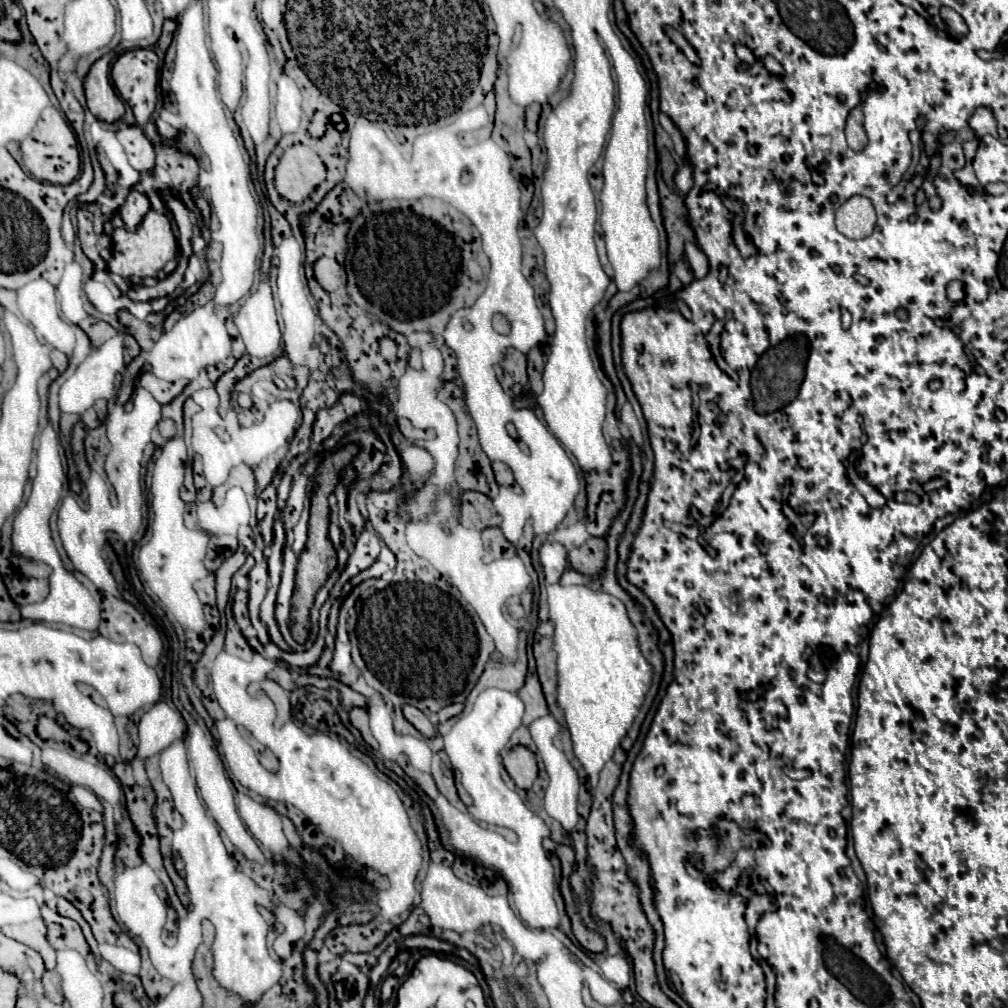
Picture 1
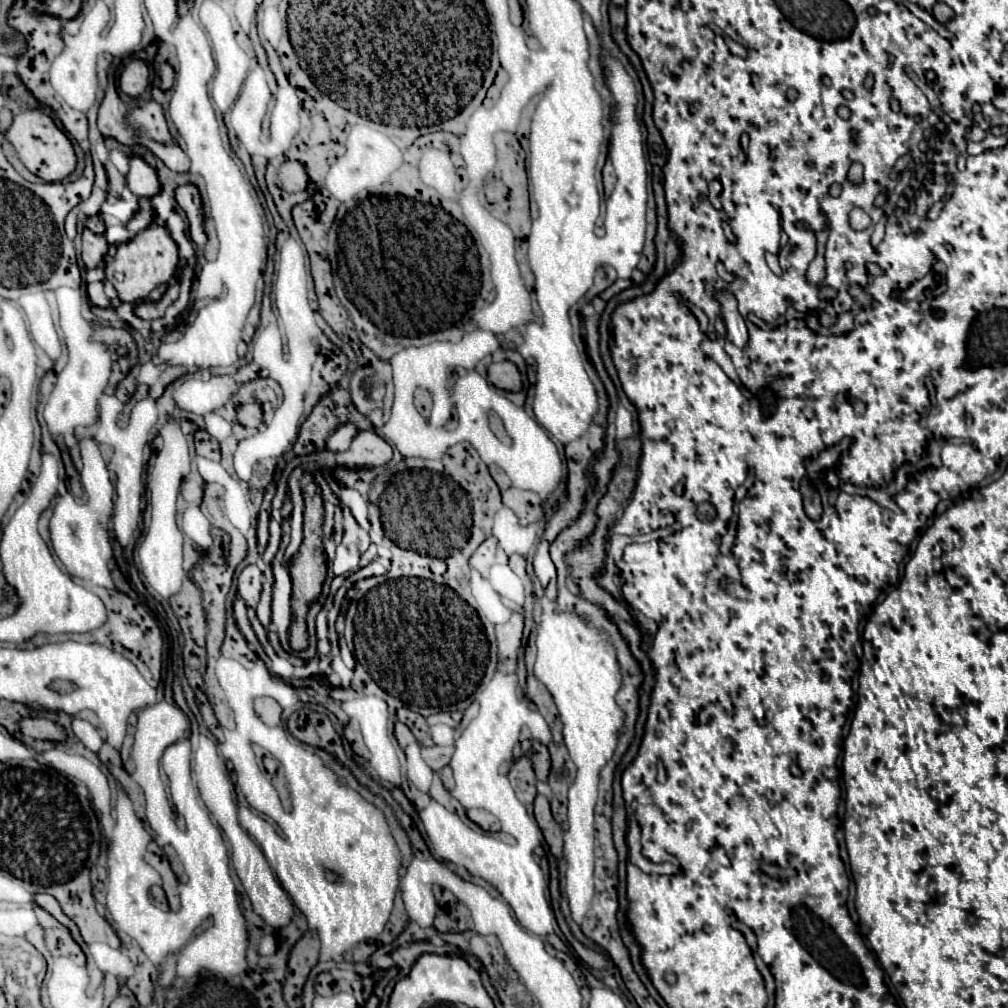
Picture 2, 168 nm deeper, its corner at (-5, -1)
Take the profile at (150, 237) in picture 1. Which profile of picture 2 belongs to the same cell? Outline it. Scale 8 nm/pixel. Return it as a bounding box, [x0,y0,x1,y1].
[107,226,177,302]

